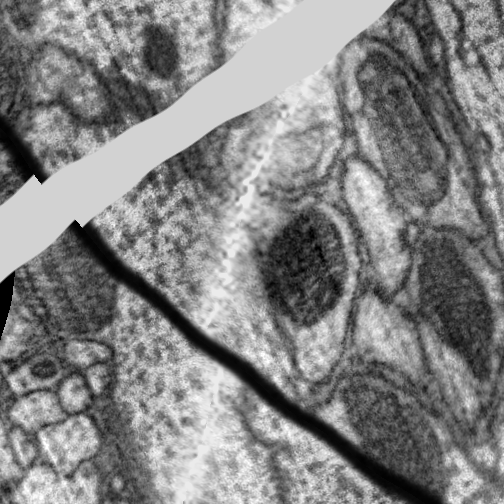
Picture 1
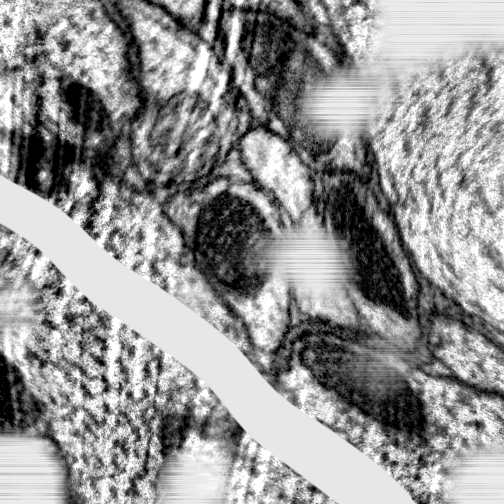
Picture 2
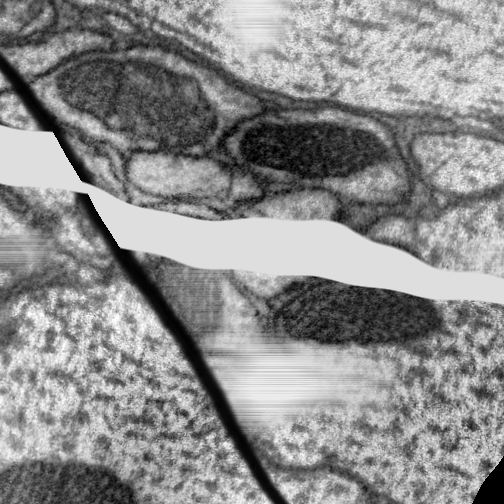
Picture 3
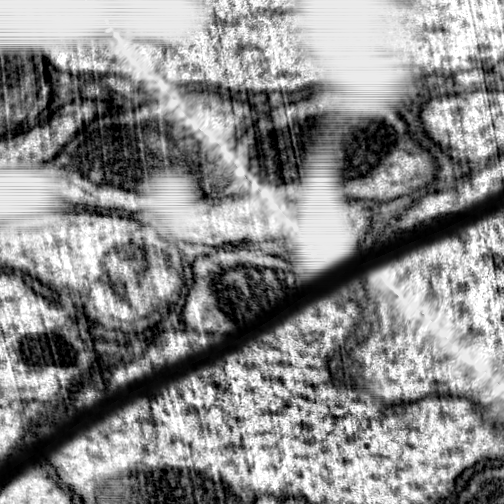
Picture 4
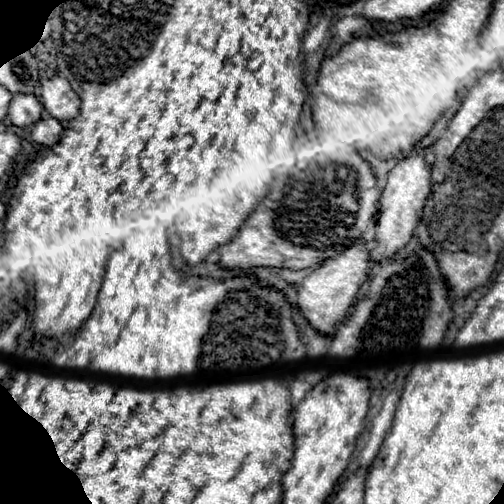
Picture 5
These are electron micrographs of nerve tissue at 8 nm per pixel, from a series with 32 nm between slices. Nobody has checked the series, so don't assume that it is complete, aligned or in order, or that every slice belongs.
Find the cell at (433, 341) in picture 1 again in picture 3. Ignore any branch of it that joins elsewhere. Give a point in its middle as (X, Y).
(333, 145)

